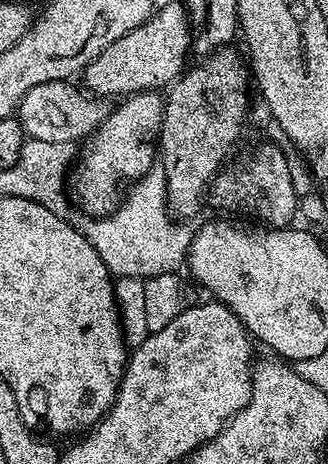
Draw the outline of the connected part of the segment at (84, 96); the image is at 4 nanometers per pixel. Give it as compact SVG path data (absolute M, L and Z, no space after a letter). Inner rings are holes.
M70 80L40 82L40 86L32 86L32 90L24 94L16 109L16 119L22 124L23 133L32 140L65 144L93 137L96 129L106 121L107 101L79 88Z

